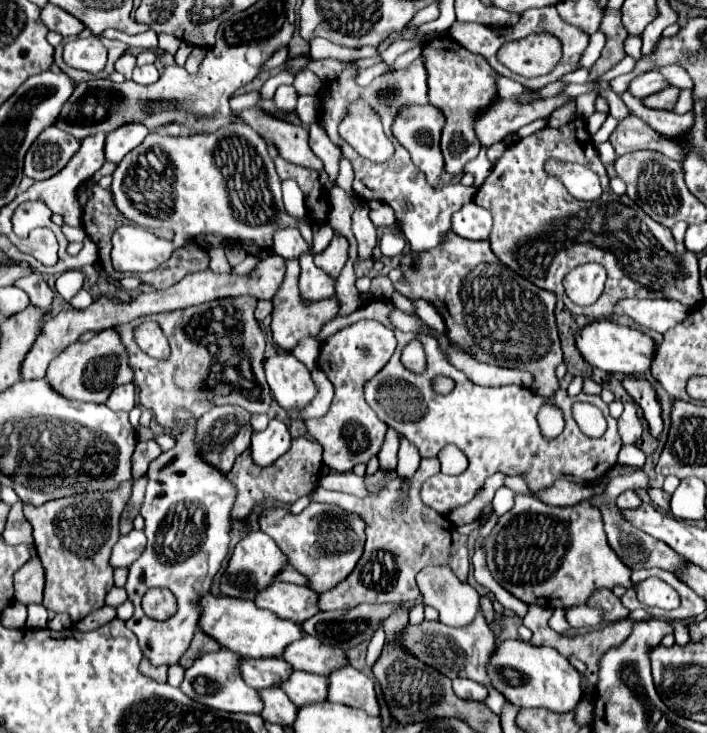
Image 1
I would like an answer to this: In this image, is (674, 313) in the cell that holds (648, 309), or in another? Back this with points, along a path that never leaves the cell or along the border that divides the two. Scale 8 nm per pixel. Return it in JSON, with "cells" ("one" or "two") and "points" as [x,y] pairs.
{"cells":"one","points":[[661,310]]}

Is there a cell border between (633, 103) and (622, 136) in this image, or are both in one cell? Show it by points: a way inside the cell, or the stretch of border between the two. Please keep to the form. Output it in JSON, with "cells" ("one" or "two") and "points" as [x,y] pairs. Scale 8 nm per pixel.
{"cells":"two","points":[[630,115],[637,116],[657,133],[660,133],[660,136],[672,142],[686,141]]}

